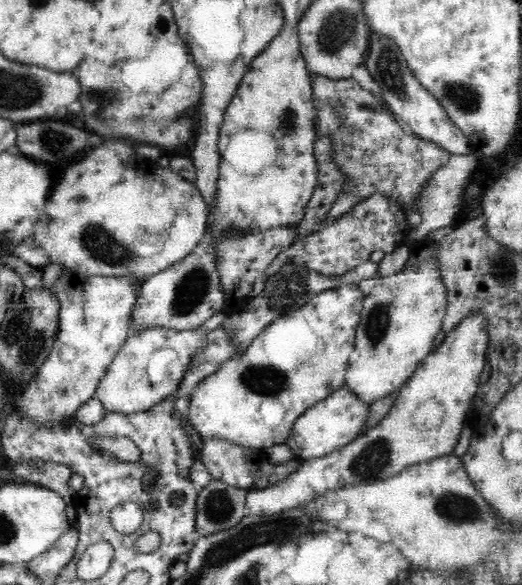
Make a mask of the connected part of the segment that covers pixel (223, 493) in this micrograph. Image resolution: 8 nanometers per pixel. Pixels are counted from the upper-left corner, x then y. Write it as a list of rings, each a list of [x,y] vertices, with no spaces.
[[[212,480],[196,500],[196,536],[228,530],[246,514],[248,490]]]

